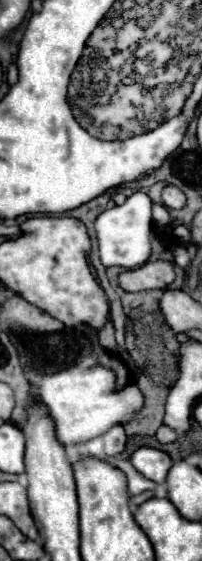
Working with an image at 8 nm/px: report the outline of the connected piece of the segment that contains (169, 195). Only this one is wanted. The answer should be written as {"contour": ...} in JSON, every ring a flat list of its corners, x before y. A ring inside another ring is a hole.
{"contour":[[166,185,162,191,162,203,170,209,182,209,186,205,186,197,182,197,182,191,174,185]]}

